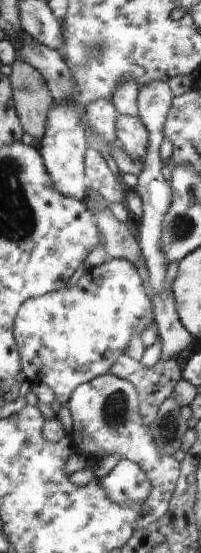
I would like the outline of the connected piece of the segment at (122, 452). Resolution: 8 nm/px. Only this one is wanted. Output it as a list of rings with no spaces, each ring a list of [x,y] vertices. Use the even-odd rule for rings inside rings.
[[[107,372],[79,385],[67,404],[73,419],[70,437],[75,452],[85,454],[92,463],[103,455],[119,455],[122,459],[129,459],[142,467],[149,479],[151,490],[142,504],[135,530],[145,528],[169,512],[170,500],[177,488],[182,463],[177,461],[174,455],[166,455],[160,451],[148,426],[143,425],[135,386],[120,379],[118,375]]]

